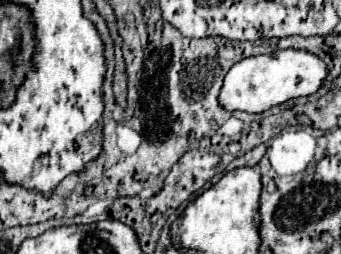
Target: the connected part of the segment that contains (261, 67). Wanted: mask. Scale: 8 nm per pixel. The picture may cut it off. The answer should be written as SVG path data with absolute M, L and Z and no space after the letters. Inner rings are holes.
M279 50L273 54L249 56L233 64L227 72L219 92L219 104L225 110L243 110L249 114L265 112L291 98L309 96L317 92L325 80L325 74L325 62L321 62L315 54L305 50Z

